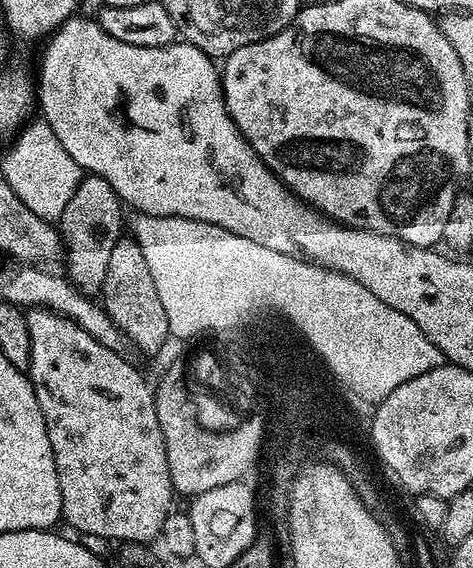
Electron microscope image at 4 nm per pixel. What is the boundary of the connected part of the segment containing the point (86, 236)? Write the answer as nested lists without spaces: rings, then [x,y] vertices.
[[[84,175],[79,189],[69,198],[69,206],[57,221],[60,236],[63,237],[63,252],[67,256],[65,275],[77,290],[92,298],[103,291],[105,270],[109,270],[109,254],[113,246],[121,239],[125,228],[125,216],[119,213],[121,201],[119,195],[100,176]]]

